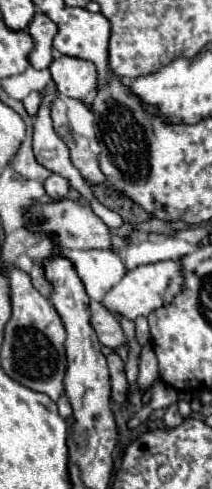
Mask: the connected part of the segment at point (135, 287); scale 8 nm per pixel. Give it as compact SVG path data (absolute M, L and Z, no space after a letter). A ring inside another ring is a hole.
M165 260L165 262L145 264L145 266L137 266L137 268L129 270L121 278L121 282L105 294L101 304L113 314L119 314L127 320L135 320L137 316L149 316L149 312L153 312L155 308L169 304L175 298L175 294L181 292L181 288L183 288L181 264L173 262L173 260Z

